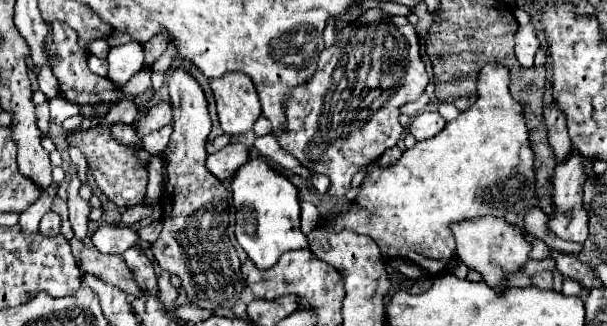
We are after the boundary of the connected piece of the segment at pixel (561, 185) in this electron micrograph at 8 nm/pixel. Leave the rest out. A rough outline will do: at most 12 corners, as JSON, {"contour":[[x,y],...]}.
{"contour":[[581,155],[559,163],[551,181],[549,229],[587,239]]}

